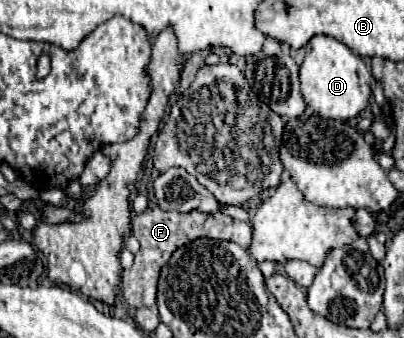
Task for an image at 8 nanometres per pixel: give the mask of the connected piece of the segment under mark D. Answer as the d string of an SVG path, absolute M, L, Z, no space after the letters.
M313 36L307 46L307 54L301 64L301 92L307 106L321 118L349 120L365 110L369 102L369 80L373 77L369 65L359 56L355 56L343 42L331 36Z

